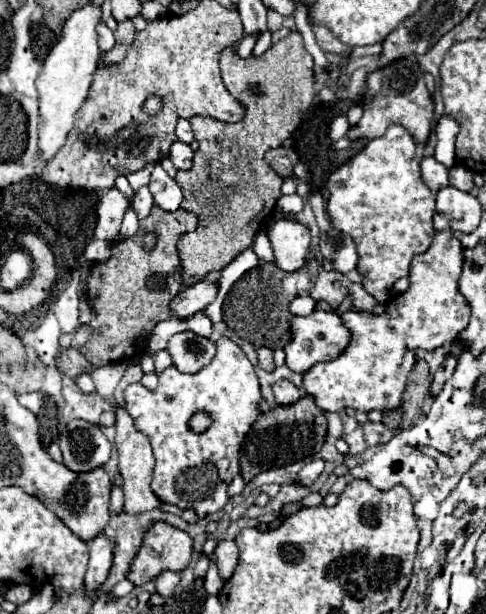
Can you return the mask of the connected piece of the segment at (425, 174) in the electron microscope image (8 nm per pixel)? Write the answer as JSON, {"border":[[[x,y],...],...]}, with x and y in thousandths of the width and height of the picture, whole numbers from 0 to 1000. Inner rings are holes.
{"border":[[[868,257],[868,290],[877,296],[877,303],[893,313],[901,313],[905,306],[922,303],[922,274],[914,267],[905,267],[897,257]]]}

